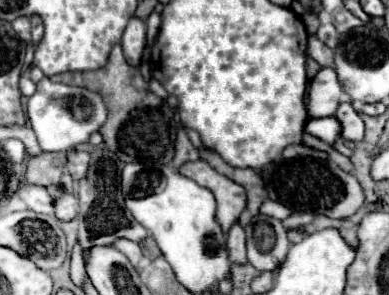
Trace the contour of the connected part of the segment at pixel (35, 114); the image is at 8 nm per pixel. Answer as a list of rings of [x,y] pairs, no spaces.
[[[43,78],[37,84],[37,92],[27,102],[27,116],[37,134],[41,150],[47,152],[67,152],[79,144],[87,144],[89,136],[97,132],[107,120],[107,106],[101,94],[79,86],[67,86]]]

